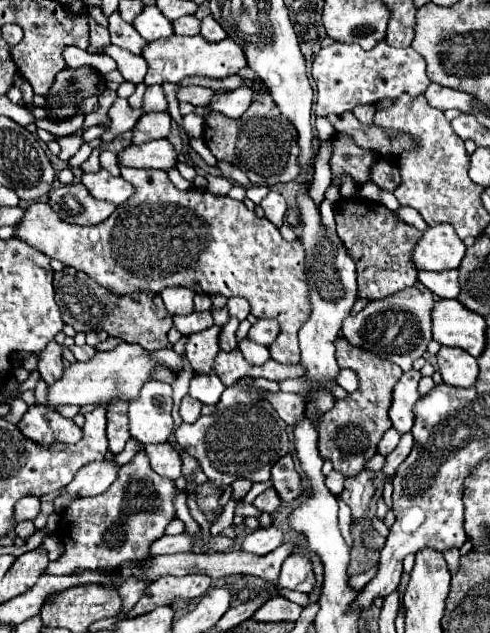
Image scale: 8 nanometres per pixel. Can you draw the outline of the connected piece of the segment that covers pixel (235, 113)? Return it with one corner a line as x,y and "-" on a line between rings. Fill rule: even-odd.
239,87
235,91
229,93
229,97
217,97
217,101
213,101
213,105
209,109
219,111
231,119
239,119
245,112
245,99
251,99
253,91
249,91
247,87

